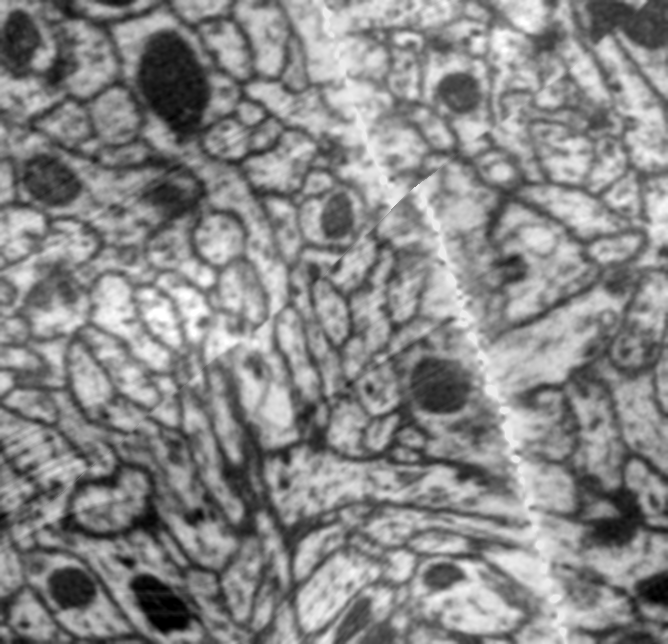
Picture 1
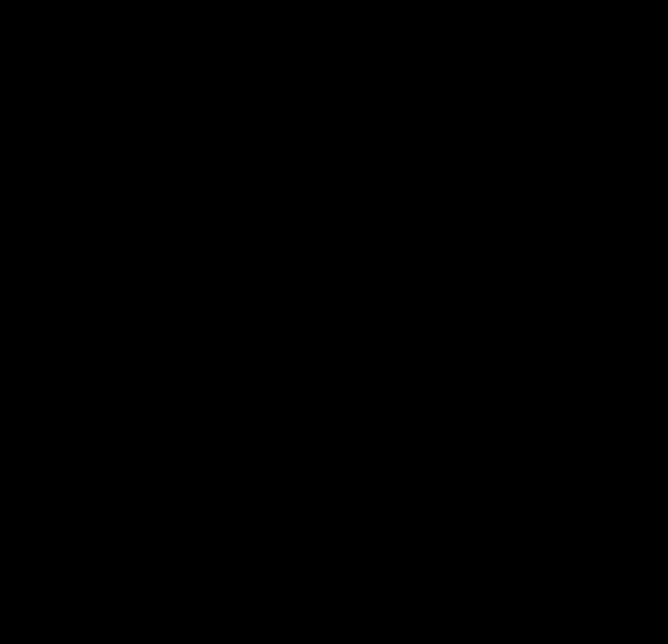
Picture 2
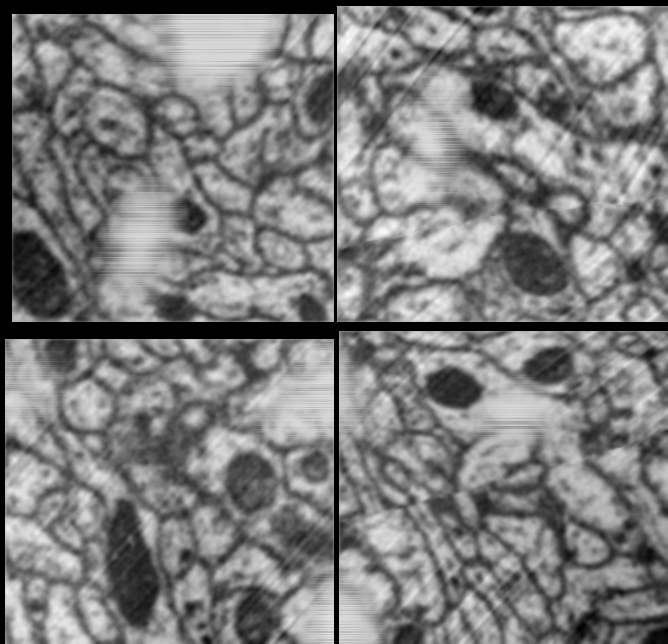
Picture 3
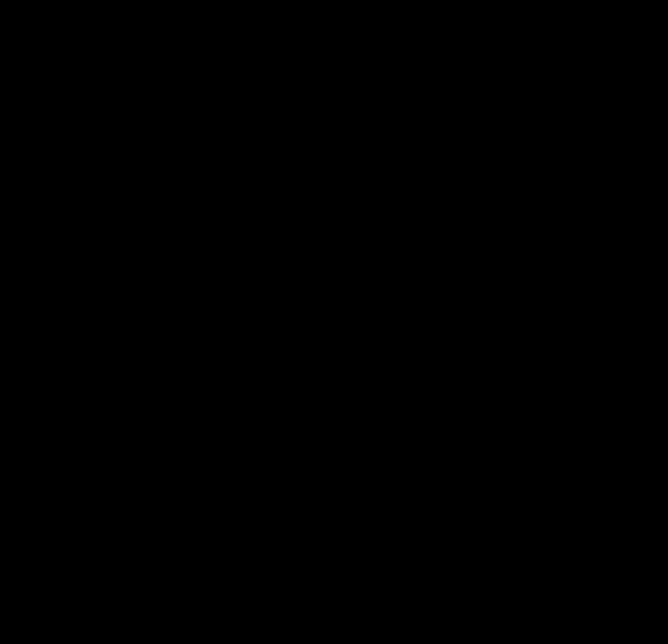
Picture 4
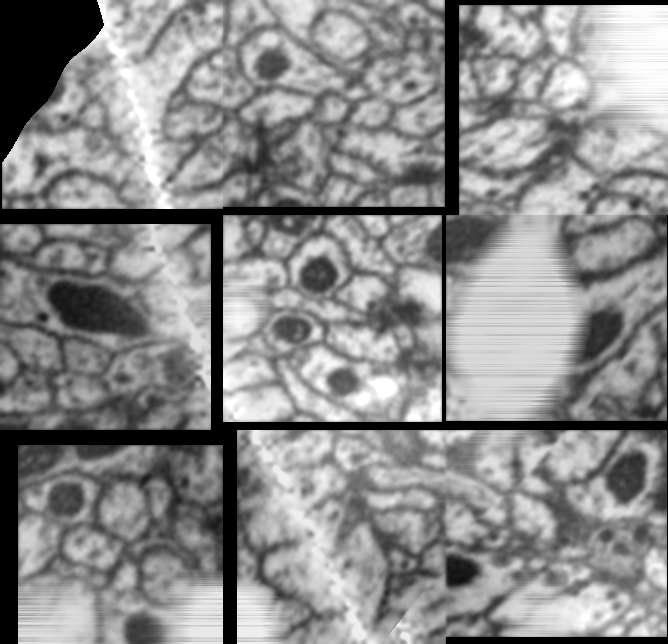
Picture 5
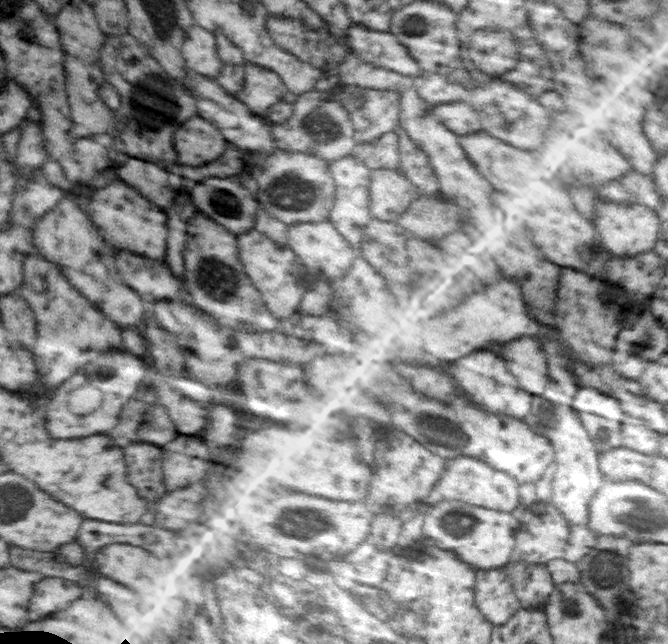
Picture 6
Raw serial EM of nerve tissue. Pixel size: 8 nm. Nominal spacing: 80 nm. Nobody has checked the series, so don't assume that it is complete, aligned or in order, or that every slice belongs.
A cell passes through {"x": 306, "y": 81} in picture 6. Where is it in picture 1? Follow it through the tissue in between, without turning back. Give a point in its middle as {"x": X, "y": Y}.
{"x": 305, "y": 110}

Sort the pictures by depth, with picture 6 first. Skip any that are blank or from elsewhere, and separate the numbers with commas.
6, 5, 3, 1

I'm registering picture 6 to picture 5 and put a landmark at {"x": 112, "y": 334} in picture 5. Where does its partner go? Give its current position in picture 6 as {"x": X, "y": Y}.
{"x": 145, "y": 20}

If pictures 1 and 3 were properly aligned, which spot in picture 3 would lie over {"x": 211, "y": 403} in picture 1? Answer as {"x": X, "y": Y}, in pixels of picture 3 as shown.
{"x": 455, "y": 536}

